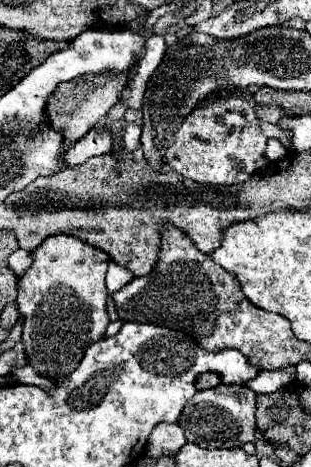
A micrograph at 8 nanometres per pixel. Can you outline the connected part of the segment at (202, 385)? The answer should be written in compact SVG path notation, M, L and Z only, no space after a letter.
M203 373L203 375L197 377L195 387L197 387L197 389L213 389L213 387L217 387L219 383L221 383L221 381L219 381L219 377L217 377L215 373Z

